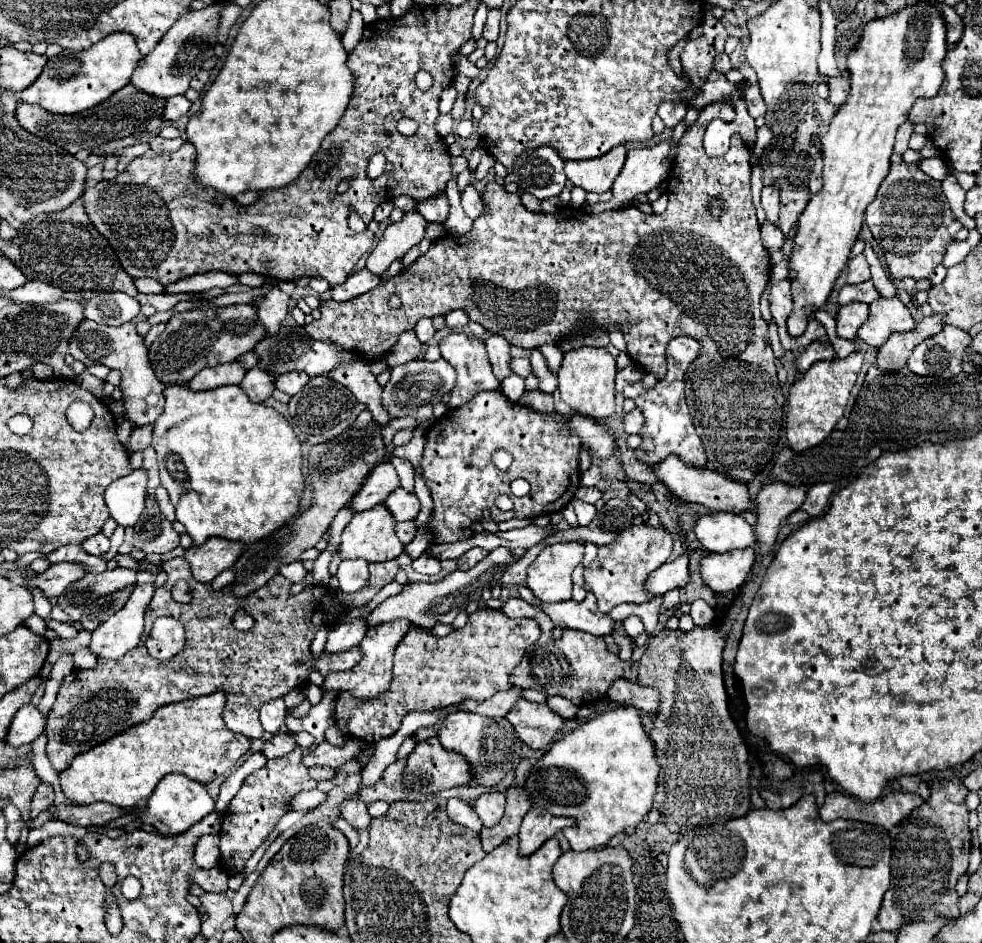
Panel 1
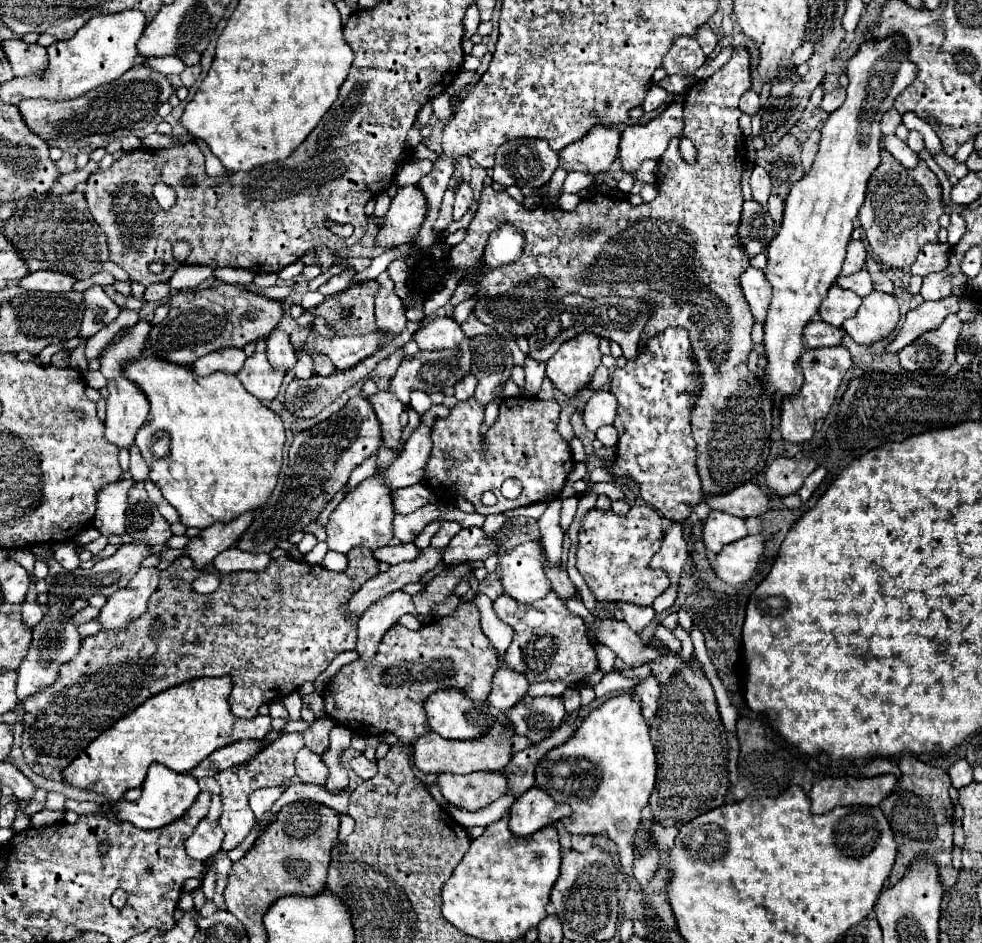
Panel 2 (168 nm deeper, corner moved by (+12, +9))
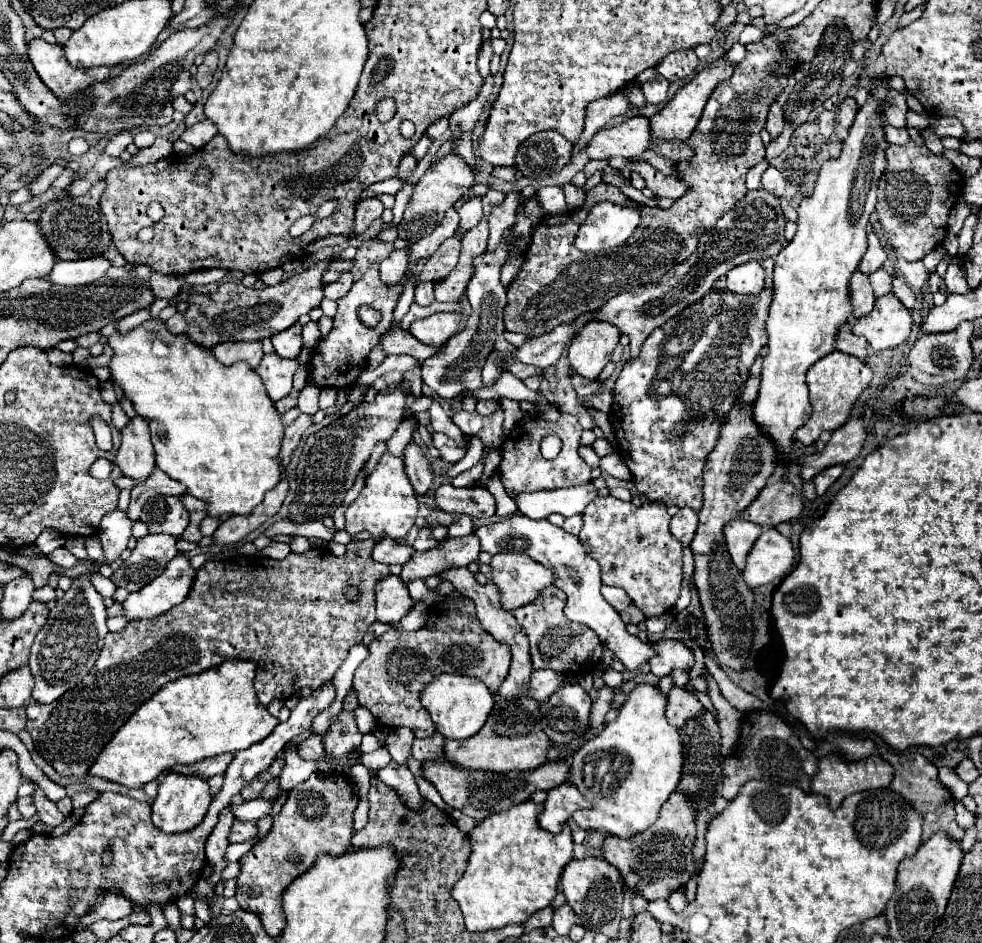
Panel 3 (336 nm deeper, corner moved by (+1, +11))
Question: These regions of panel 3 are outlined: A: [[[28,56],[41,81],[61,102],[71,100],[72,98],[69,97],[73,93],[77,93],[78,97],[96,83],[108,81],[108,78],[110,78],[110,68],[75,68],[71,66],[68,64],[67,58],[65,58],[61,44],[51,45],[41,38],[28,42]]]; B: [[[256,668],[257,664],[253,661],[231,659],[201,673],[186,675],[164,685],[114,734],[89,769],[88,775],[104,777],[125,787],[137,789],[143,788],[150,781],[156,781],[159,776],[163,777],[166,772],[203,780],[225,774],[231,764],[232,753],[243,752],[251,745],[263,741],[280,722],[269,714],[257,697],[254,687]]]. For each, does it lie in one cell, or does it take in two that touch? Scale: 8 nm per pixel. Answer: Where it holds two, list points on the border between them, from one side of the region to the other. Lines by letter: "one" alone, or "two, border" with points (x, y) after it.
A: one
B: two, border (231, 754), (227, 752), (208, 756), (195, 762), (173, 764), (166, 771)

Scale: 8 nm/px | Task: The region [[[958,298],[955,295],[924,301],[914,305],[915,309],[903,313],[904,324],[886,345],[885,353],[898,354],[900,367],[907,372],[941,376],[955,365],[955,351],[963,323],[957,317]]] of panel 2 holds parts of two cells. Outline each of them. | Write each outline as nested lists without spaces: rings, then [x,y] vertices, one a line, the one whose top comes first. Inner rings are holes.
[[[955,295],[938,299],[938,301],[924,301],[914,305],[915,309],[903,313],[904,324],[898,327],[898,332],[886,345],[885,353],[898,354],[904,347],[911,345],[920,335],[937,329],[949,314],[957,313],[958,298]]]
[[[956,314],[947,315],[937,329],[920,335],[919,339],[915,339],[915,342],[898,352],[900,367],[907,372],[941,376],[955,365],[955,351],[962,329],[963,323]]]

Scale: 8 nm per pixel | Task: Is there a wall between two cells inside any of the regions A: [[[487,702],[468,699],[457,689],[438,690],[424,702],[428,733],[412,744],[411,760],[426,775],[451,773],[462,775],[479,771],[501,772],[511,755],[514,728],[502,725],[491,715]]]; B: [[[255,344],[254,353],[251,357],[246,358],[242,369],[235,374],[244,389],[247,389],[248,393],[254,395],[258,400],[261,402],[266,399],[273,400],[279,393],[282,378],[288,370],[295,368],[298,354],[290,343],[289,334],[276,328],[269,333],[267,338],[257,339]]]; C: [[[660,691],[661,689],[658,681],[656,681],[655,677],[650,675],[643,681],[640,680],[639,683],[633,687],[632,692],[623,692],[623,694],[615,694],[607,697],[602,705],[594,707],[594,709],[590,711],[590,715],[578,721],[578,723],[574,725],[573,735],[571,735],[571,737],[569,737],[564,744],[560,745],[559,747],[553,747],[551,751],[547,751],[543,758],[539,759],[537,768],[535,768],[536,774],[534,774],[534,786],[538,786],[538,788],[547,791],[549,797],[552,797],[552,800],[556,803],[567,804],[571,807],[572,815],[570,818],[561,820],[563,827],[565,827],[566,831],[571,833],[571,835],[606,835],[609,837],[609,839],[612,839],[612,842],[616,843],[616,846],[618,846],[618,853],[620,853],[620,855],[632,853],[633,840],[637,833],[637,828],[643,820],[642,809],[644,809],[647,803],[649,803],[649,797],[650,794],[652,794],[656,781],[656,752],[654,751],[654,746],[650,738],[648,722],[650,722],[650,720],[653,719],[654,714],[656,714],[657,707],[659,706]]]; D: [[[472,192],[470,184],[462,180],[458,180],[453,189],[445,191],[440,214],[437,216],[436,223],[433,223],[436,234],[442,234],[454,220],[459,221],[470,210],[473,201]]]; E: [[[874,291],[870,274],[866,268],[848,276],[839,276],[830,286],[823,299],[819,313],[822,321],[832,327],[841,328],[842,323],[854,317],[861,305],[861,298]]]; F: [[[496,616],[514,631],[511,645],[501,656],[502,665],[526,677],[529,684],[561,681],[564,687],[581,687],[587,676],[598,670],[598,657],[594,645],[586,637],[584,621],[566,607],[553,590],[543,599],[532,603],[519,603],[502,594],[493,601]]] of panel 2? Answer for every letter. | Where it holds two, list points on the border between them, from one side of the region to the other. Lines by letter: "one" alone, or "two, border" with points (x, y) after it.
A: two, border (495, 720), (487, 732), (479, 737), (470, 739), (448, 739), (431, 729), (429, 730)
B: two, border (267, 338), (266, 356), (268, 362), (276, 368), (282, 367), (286, 372)
C: two, border (632, 692), (638, 700), (642, 718), (647, 723)
D: two, border (461, 180), (454, 192), (452, 203), (452, 216), (455, 219)
E: two, border (834, 284), (852, 290), (861, 297)
F: one

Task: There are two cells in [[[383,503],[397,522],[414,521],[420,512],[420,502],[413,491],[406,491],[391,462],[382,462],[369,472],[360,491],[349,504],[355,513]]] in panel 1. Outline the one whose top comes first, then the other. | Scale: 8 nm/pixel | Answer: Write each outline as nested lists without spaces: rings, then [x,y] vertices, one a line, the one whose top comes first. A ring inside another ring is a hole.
[[[382,462],[369,472],[360,491],[354,495],[349,504],[355,513],[368,510],[372,506],[384,503],[391,492],[401,488],[400,478],[391,462]]]
[[[403,486],[391,492],[383,503],[388,507],[397,522],[414,521],[420,512],[420,502],[413,491],[406,491]]]

